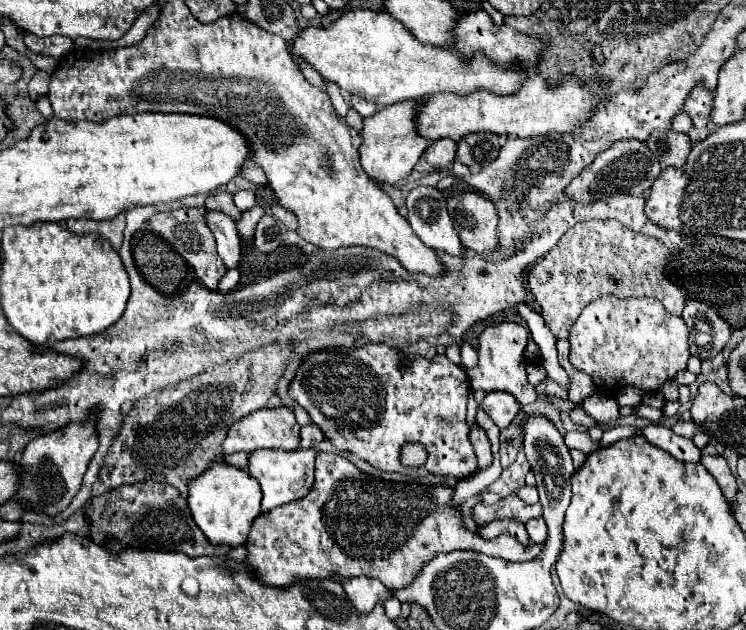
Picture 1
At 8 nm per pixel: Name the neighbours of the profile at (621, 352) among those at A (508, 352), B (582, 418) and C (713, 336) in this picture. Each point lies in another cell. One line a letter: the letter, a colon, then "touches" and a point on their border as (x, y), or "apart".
A: apart
B: apart
C: touches (688, 334)

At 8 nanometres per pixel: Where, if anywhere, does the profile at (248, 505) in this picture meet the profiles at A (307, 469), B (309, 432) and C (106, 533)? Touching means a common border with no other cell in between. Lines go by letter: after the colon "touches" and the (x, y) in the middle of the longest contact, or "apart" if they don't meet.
A: touches (260, 488)
B: apart
C: touches (201, 529)

